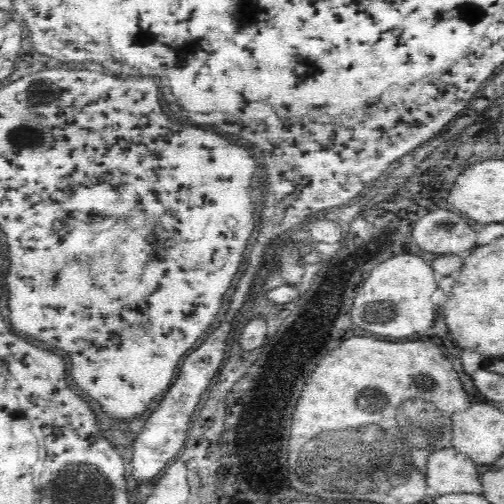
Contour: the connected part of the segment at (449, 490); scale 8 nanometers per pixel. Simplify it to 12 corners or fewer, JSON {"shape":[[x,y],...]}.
{"shape":[[454,447],[434,451],[427,487],[484,495],[476,465]]}

